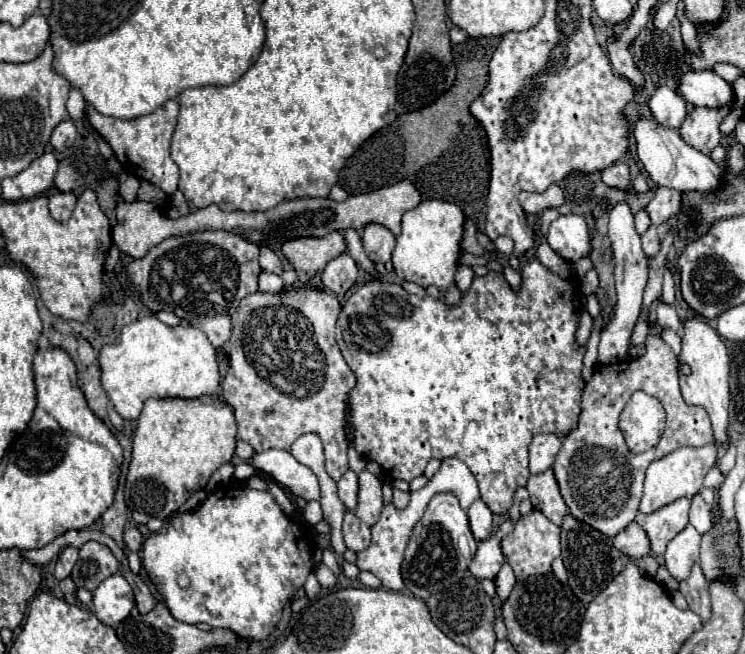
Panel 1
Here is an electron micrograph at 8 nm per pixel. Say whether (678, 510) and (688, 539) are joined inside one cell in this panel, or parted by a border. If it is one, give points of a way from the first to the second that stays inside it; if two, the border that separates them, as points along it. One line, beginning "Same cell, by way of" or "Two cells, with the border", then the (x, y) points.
Two cells, with the border (661, 560), (665, 555), (668, 543), (689, 524)

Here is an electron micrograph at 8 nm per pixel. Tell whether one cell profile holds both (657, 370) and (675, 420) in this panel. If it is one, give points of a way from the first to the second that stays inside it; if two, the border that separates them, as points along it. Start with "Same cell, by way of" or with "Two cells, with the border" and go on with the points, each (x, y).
Same cell, by way of (673, 393)

